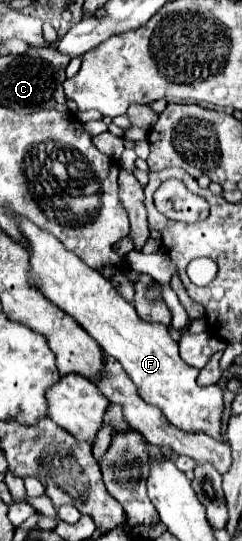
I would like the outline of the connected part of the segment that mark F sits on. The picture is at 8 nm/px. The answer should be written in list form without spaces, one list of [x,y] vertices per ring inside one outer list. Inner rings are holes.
[[[23,219],[19,227],[29,241],[31,277],[35,277],[41,291],[57,307],[75,317],[75,321],[99,343],[99,347],[123,365],[125,373],[139,387],[141,397],[161,407],[175,427],[205,433],[215,441],[225,441],[221,433],[221,417],[225,409],[223,389],[219,385],[197,385],[199,369],[187,365],[179,357],[177,341],[171,339],[167,327],[141,321],[133,303],[125,301],[99,271],[85,265],[75,253],[67,251],[51,233],[35,227],[27,219]]]

